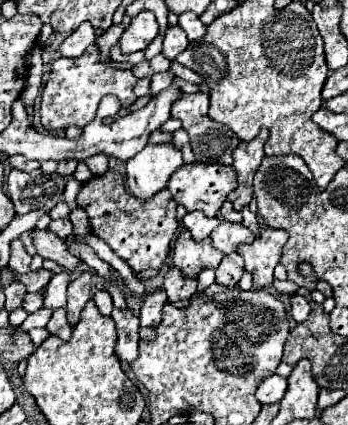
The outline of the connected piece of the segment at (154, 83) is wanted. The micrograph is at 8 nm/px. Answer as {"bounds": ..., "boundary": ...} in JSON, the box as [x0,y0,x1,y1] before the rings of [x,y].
{"bounds":[151,72,173,94],"boundary":[[[159,72],[159,74],[153,74],[151,78],[151,92],[157,94],[161,90],[165,90],[167,86],[171,86],[171,80],[173,80],[173,72]]]}

